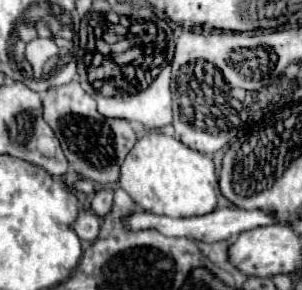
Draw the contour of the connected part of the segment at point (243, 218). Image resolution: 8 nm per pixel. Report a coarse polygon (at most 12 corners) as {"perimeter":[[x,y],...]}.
{"perimeter":[[238,207],[172,219],[132,211],[128,229],[156,229],[166,237],[232,241],[276,219]]}

